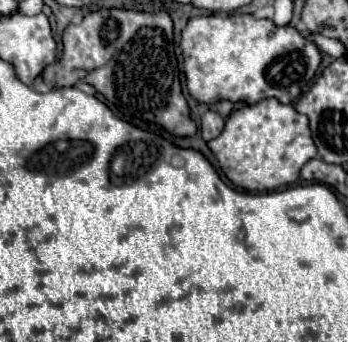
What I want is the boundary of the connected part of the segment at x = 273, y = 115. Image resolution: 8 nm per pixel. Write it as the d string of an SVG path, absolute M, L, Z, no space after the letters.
M274 98L260 100L258 104L252 104L252 106L246 106L246 108L240 108L236 112L232 112L230 118L226 120L224 132L218 138L210 140L208 148L216 156L224 176L234 186L238 186L242 190L248 190L248 192L270 192L270 190L290 186L290 184L294 184L298 180L300 168L310 158L316 158L316 146L314 146L312 136L310 136L308 118L304 114L298 114L294 110L294 106L282 104L282 102L274 100Z

